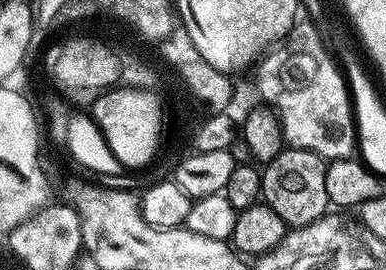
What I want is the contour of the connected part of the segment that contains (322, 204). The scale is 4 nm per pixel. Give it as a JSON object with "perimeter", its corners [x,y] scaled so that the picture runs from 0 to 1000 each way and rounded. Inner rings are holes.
{"perimeter":[[[731,552],[676,630],[676,733],[684,759],[707,774],[741,841],[767,844],[813,822],[855,774],[842,681],[845,604],[803,556]]]}

